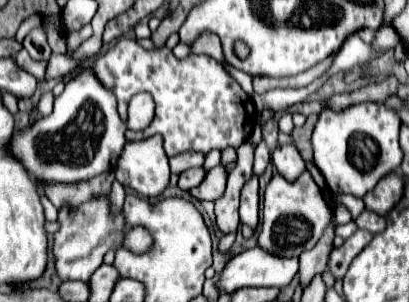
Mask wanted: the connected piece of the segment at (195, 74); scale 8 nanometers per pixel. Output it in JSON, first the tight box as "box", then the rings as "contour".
{"box":[91,37,255,157],"contour":[[[121,37],[103,55],[99,55],[91,67],[93,67],[95,75],[99,77],[99,81],[103,85],[107,85],[115,93],[117,103],[119,103],[119,115],[121,115],[123,121],[127,121],[127,105],[129,105],[129,101],[131,101],[131,97],[135,93],[147,91],[155,99],[157,107],[155,107],[155,117],[153,117],[151,125],[147,129],[143,129],[143,131],[127,131],[125,133],[127,141],[141,141],[141,139],[147,139],[147,137],[159,133],[163,137],[165,153],[169,157],[173,157],[173,155],[179,155],[179,153],[185,153],[185,151],[197,151],[197,153],[207,155],[213,149],[219,149],[219,151],[223,151],[225,147],[235,147],[237,149],[251,135],[255,119],[249,117],[249,111],[247,111],[247,101],[249,99],[247,99],[247,95],[243,93],[239,83],[225,73],[221,63],[207,57],[207,55],[191,53],[185,59],[177,59],[167,47],[147,51],[139,43],[135,43],[133,39]]]}

